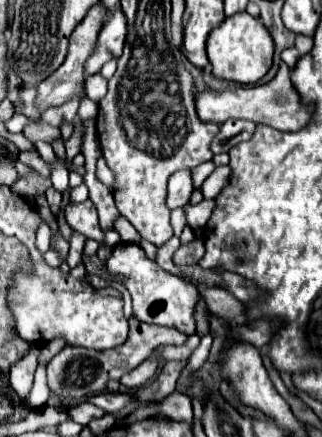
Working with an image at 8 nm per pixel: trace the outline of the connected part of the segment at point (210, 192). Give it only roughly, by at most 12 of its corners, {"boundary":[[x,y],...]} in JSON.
{"boundary":[[216,167],[200,187],[204,199],[214,199],[228,183],[230,167]]}

